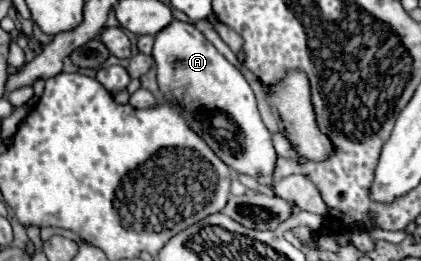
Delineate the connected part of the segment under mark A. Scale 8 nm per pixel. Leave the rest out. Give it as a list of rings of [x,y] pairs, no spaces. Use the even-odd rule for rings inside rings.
[[[174,20],[168,28],[156,34],[152,58],[156,64],[156,80],[160,86],[162,100],[176,106],[182,112],[188,126],[204,138],[204,142],[216,152],[216,156],[220,156],[220,160],[224,160],[224,164],[228,164],[232,172],[246,174],[252,178],[274,174],[278,156],[272,144],[272,132],[264,126],[260,118],[256,96],[250,84],[242,76],[242,72],[226,60],[226,56],[222,56],[192,24]],[[200,110],[226,112],[238,124],[238,144],[242,148],[238,156],[234,156],[228,148],[220,148],[220,144],[208,134],[208,130],[204,130],[202,122],[198,122]]]

